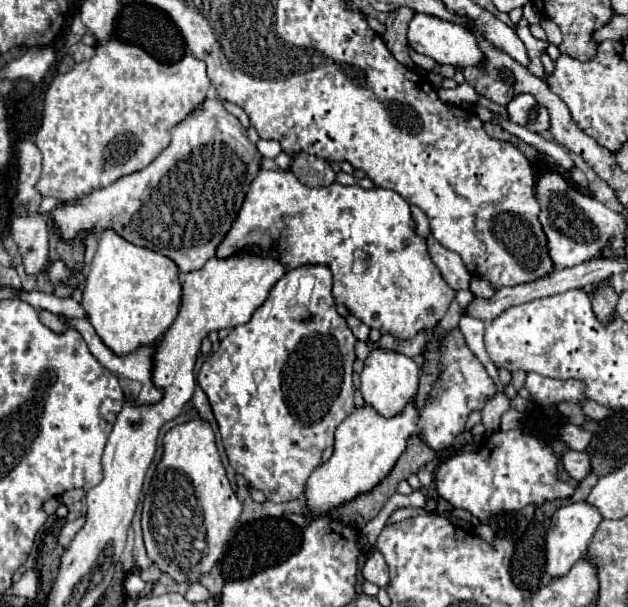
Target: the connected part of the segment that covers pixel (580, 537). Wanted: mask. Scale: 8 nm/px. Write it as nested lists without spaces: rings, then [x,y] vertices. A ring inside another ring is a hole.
[[[571,503],[565,507],[559,507],[551,519],[551,527],[547,533],[547,573],[551,577],[561,577],[571,571],[571,567],[587,555],[587,545],[591,537],[595,535],[597,527],[601,523],[601,515],[595,507],[589,503]]]

